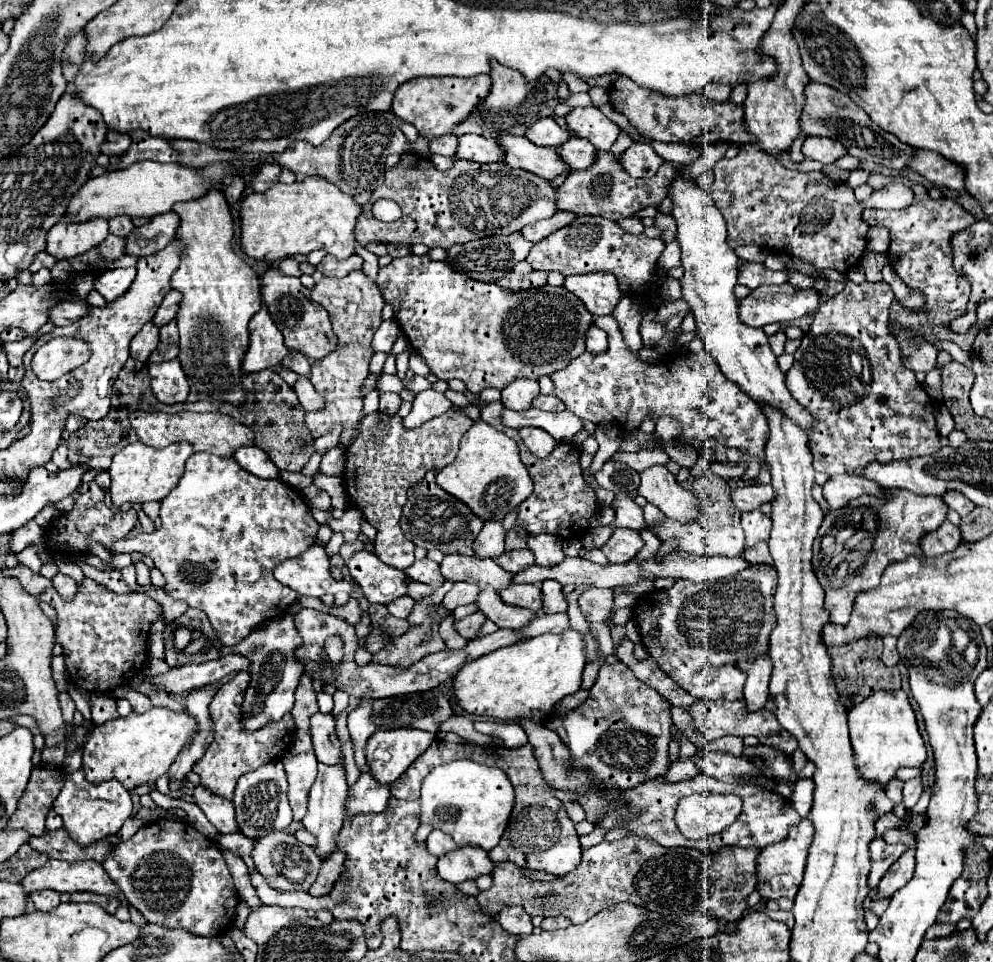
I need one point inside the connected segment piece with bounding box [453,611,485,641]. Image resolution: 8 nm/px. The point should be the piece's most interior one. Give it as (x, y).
(469, 627)

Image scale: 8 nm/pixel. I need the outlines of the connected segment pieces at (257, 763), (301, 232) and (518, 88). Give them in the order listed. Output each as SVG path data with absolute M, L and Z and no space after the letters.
M241 671L229 683L225 683L223 689L219 689L215 693L215 697L209 705L211 719L215 723L215 739L209 745L209 749L205 751L205 755L193 765L193 771L201 777L201 785L225 799L229 799L233 795L235 783L241 775L255 771L257 767L261 767L269 761L279 759L289 749L289 743L295 733L295 721L293 721L291 713L287 713L287 717L283 717L281 721L267 723L257 733L249 733L247 729L243 729L241 703L243 703L243 693L245 693L247 685L249 685L249 673Z
M307 177L301 183L275 183L263 193L251 193L241 201L241 249L247 257L275 263L293 255L323 249L337 259L355 255L355 223L361 207L351 195L341 193L323 177Z
M491 61L489 77L491 77L489 95L473 109L467 121L461 121L459 125L455 125L453 133L457 137L467 133L495 137L495 139L503 137L503 133L525 135L527 125L533 125L537 119L543 119L543 117L553 117L553 109L559 103L559 97L557 97L557 83L551 81L547 75L539 77L539 81L527 81L519 71L499 65L497 61Z

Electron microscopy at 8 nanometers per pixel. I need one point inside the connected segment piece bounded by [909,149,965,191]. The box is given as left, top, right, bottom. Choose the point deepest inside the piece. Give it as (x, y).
(943, 173)

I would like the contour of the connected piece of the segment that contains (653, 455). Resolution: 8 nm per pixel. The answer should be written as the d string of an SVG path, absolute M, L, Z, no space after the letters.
M657 447L634 453L616 452L611 456L611 460L626 463L640 473L654 465L665 465L670 459L663 449Z

